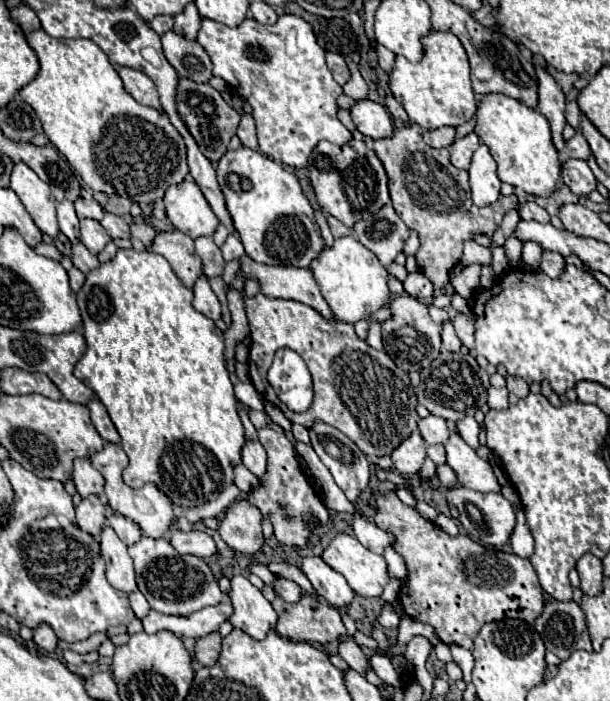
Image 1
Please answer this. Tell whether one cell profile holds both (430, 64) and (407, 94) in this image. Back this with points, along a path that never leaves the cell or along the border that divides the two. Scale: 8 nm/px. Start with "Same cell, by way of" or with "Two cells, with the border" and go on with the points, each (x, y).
Same cell, by way of (424, 81)

